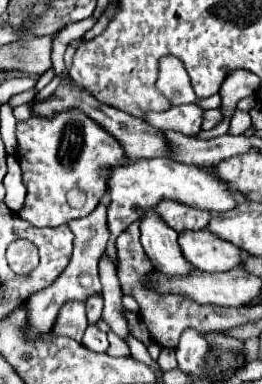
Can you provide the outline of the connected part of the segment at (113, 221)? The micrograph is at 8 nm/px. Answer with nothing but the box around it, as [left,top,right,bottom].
[103,158,237,262]

